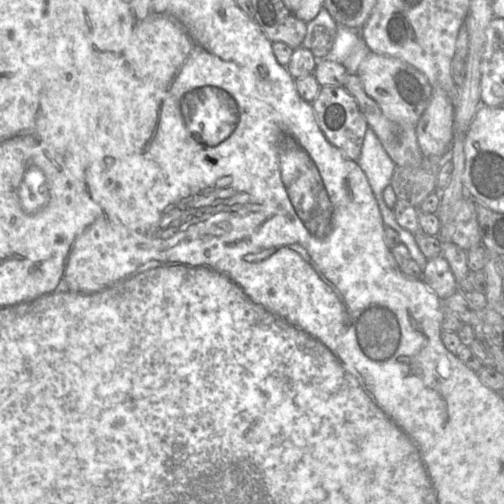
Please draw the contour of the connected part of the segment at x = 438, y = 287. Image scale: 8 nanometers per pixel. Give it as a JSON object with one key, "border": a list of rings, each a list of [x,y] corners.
{"border":[[[441,255],[427,261],[422,272],[422,281],[441,300],[458,290],[458,285],[449,264]]]}

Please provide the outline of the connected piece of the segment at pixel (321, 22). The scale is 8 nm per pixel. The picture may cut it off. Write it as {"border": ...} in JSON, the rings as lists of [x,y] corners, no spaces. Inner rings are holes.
{"border":[[[322,7],[317,16],[307,22],[307,32],[302,46],[309,49],[317,59],[330,52],[337,33],[337,24],[329,11]]]}

